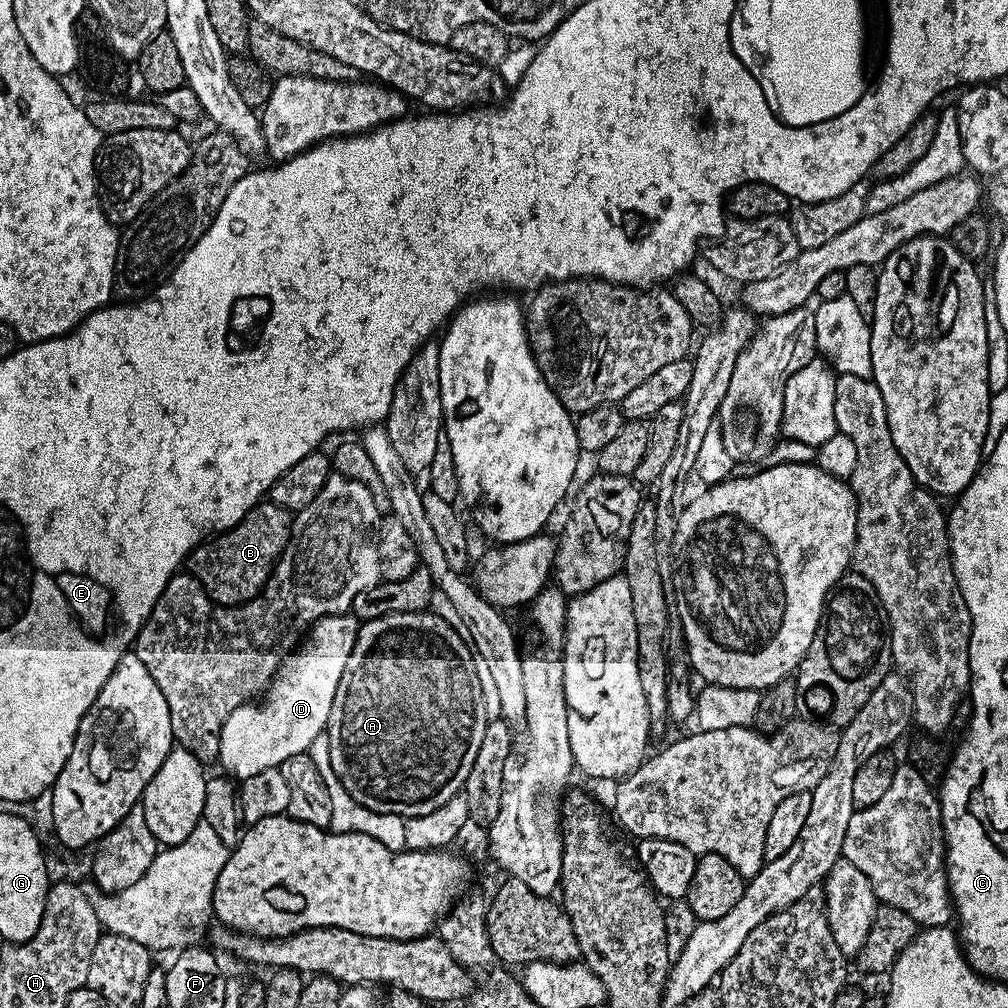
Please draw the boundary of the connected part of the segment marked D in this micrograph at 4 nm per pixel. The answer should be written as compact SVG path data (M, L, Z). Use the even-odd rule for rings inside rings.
M351 614L324 616L321 620L317 620L307 633L308 641L297 652L289 651L281 659L280 669L273 676L263 697L264 704L252 702L243 704L241 708L230 714L230 718L226 718L220 731L218 764L225 768L221 769L229 777L243 782L254 774L262 774L262 770L279 768L282 762L286 762L286 758L294 758L294 754L307 752L314 738L318 738L318 734L328 727L330 706L334 706L334 694L338 690L342 670L346 670L346 658L350 658L350 650L354 650L357 631L358 621Z

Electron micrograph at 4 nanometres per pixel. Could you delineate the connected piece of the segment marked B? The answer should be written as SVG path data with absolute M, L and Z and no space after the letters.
M264 502L245 519L244 523L237 524L229 532L219 533L215 537L215 544L197 547L191 553L191 573L203 584L213 603L235 606L263 593L272 571L285 559L293 543L292 520L293 513L287 512L277 504Z

